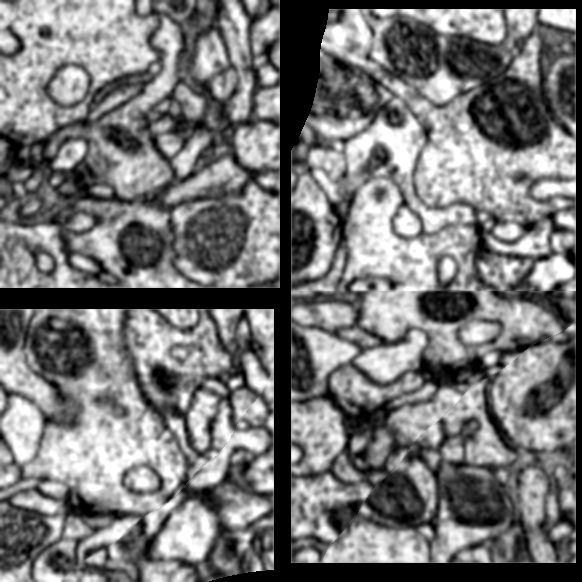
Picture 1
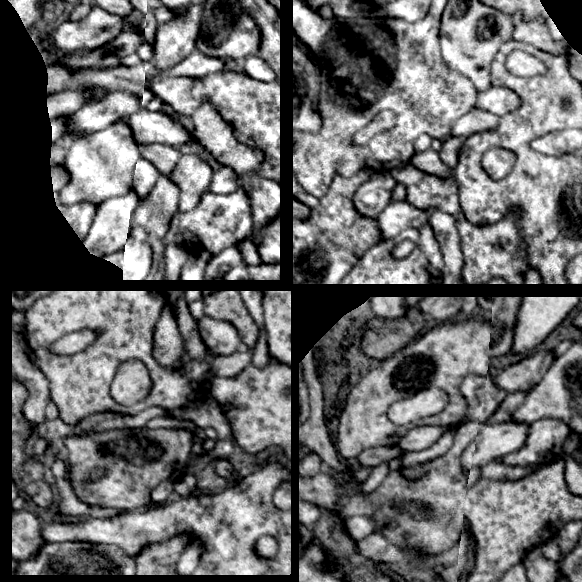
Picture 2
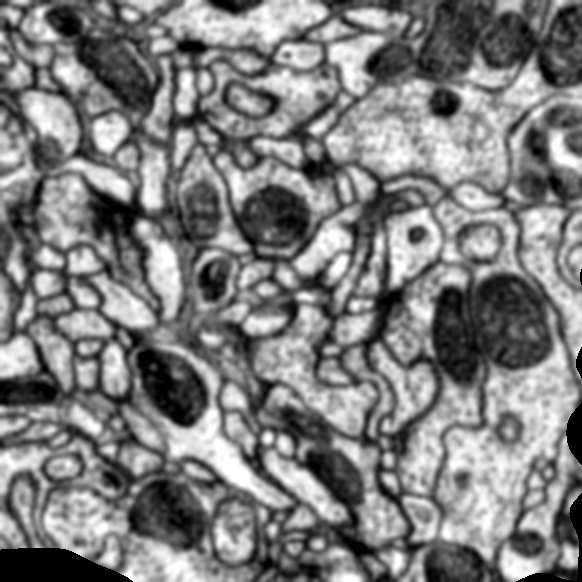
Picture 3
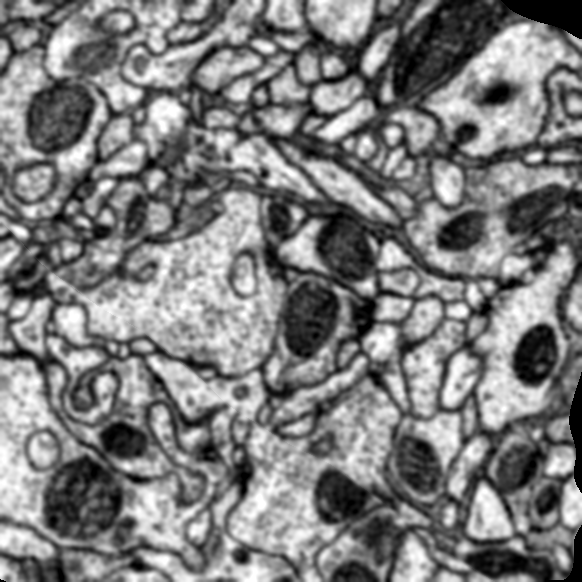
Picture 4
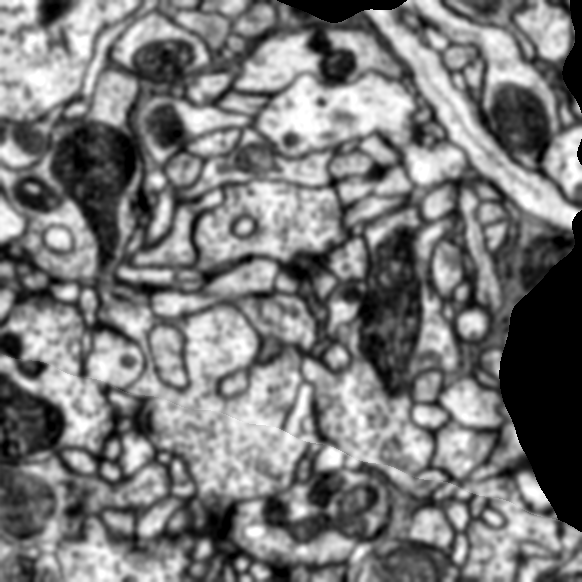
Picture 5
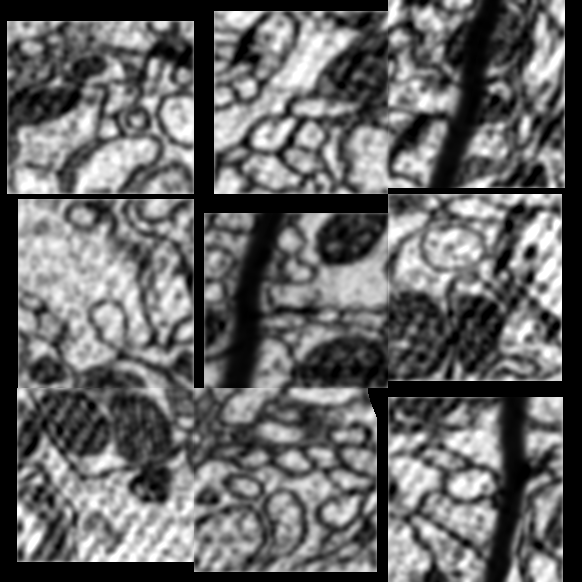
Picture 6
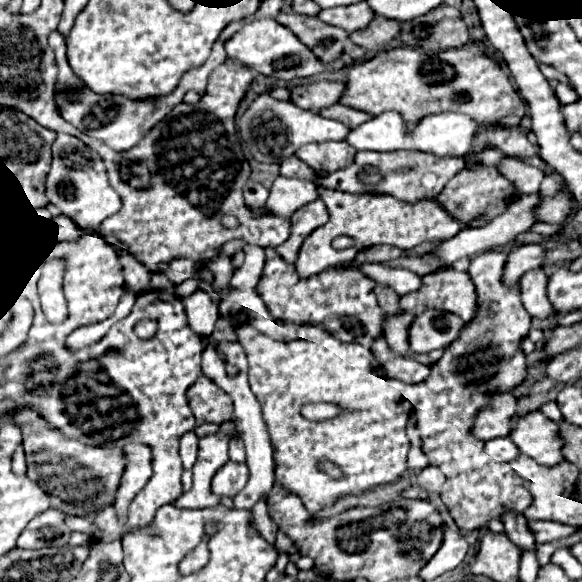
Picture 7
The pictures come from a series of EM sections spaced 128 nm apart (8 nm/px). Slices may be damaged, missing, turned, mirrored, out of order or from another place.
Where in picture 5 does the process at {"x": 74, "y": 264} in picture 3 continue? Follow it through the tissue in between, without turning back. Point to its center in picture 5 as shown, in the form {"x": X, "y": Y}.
{"x": 439, "y": 203}

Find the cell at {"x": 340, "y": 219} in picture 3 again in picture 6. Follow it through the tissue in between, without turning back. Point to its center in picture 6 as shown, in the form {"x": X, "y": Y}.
{"x": 408, "y": 68}

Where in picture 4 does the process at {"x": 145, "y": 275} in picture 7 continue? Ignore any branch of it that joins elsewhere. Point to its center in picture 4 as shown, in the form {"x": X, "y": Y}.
{"x": 199, "y": 529}

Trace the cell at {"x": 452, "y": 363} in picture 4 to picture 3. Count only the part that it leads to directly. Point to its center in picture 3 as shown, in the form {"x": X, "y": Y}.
{"x": 301, "y": 56}

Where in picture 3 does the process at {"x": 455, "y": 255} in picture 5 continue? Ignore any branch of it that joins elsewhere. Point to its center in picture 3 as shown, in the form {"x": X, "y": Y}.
{"x": 108, "y": 133}

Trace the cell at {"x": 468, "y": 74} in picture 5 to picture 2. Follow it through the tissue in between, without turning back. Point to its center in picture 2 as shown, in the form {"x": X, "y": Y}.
{"x": 306, "y": 514}

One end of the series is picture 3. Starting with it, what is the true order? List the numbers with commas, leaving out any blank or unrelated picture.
3, 6, 4, 1, 2, 7, 5

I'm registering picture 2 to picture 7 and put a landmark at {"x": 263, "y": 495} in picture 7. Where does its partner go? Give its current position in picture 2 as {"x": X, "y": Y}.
{"x": 201, "y": 369}

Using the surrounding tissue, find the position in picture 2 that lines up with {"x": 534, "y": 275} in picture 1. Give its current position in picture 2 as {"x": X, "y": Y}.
{"x": 424, "y": 210}

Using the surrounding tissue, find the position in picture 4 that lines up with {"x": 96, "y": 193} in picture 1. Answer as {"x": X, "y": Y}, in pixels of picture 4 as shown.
{"x": 75, "y": 186}

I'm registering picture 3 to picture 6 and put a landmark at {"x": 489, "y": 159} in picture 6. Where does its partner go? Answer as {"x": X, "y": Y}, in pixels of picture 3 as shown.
{"x": 190, "y": 337}

